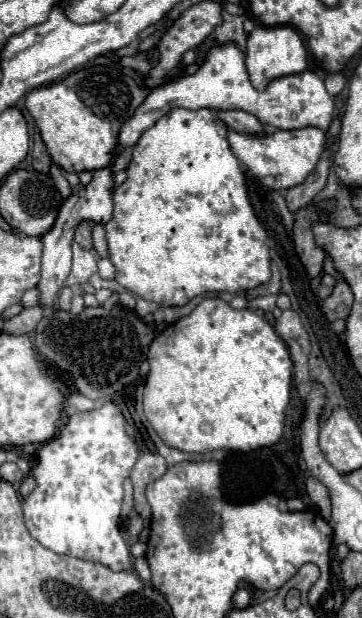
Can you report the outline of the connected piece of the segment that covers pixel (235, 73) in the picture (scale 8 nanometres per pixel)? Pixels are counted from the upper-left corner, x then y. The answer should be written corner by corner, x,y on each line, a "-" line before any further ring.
235,44
217,46
207,54
205,64
191,74
183,76
179,80
171,80
165,86
159,86
149,92
147,100
135,110
131,120
123,124
117,136
117,148
113,152
113,160
117,154
123,152
123,148
129,148
137,144
141,134
151,128
161,116
171,112
173,108
187,108
187,110
245,110
253,116
257,116
265,126
273,126
279,130
293,130
293,128
307,128
315,126
321,130
327,130
333,118
333,98
325,90
323,80
311,72
299,72
291,76
277,78
269,82
267,90
255,90
249,82
247,70
245,70
245,54

